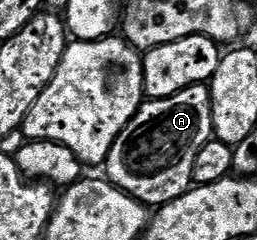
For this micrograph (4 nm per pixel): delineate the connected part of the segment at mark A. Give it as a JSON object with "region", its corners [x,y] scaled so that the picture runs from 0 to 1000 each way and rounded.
{"region":[[[817,354],[735,358],[654,408],[560,421],[440,600],[409,679],[412,738],[576,867],[689,833],[747,788],[751,679],[767,633],[825,588],[825,533]]]}

